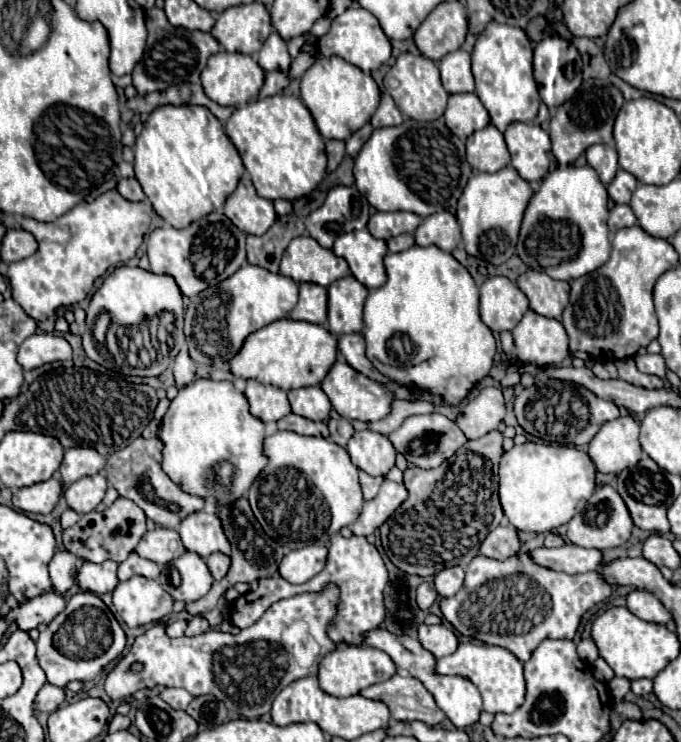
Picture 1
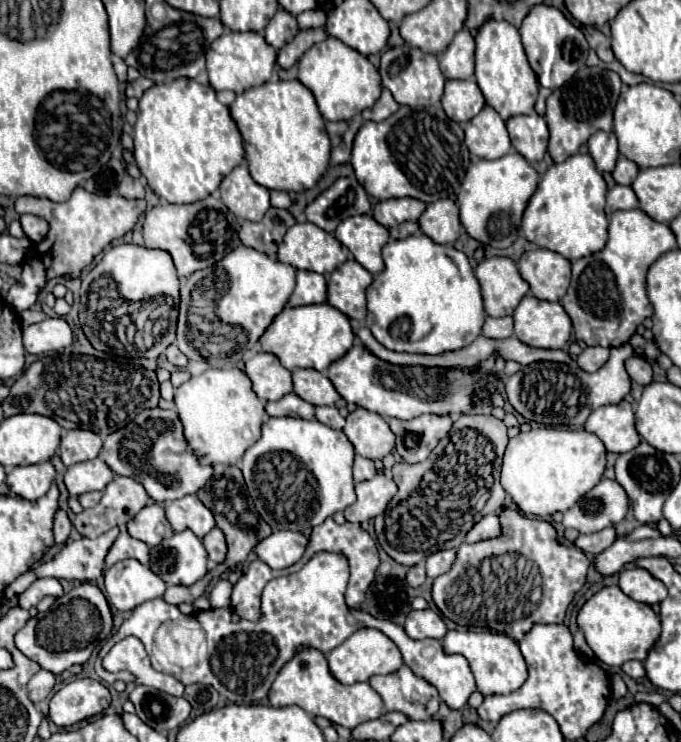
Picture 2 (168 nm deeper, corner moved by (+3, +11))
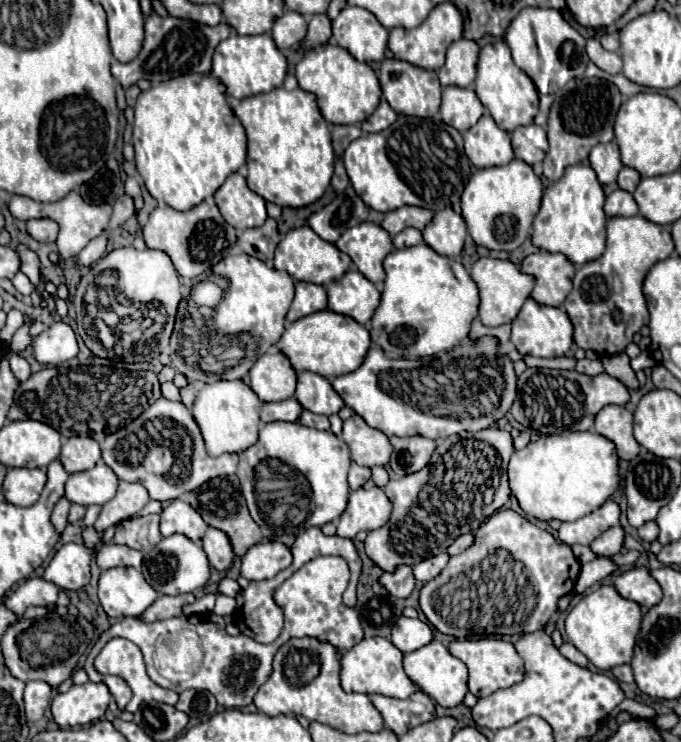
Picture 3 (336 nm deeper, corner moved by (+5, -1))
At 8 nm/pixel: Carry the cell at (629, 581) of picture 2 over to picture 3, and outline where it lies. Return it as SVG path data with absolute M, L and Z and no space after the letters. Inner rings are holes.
M636 566L628 572L622 572L616 576L614 582L620 596L640 604L642 608L652 608L662 600L662 588L652 578L650 570L646 566Z

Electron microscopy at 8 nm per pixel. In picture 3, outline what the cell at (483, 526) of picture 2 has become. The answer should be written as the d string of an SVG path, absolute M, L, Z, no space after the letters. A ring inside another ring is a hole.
M462 534L462 536L458 536L458 538L448 546L446 552L448 552L450 556L460 554L460 552L464 552L472 542L474 542L474 536L472 536L472 534Z

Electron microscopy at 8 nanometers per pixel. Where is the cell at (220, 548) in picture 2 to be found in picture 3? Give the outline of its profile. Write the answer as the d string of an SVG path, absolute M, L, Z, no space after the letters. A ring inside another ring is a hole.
M208 528L204 538L202 538L202 546L208 554L208 560L210 564L216 568L216 570L228 570L232 560L236 558L234 554L234 548L232 548L232 542L230 538L226 536L226 532L218 530L218 528Z

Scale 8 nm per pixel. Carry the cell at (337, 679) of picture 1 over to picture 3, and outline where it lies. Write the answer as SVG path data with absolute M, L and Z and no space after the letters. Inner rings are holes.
M364 638L354 648L342 654L342 688L346 692L364 692L364 694L384 694L394 698L408 698L418 690L418 686L406 676L402 668L402 652L386 638Z

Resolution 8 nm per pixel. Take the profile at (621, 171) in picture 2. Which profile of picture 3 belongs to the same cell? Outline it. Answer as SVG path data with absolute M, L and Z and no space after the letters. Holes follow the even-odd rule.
M624 166L622 172L618 174L618 186L620 186L622 190L626 190L626 192L634 192L636 186L638 186L638 182L640 182L640 178L642 178L642 176L640 176L634 168Z

